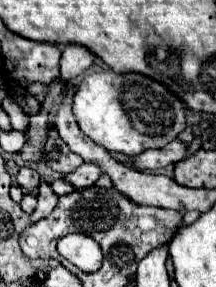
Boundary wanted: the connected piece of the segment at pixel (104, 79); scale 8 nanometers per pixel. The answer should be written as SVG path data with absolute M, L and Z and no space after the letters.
M93 72L83 78L73 96L73 114L85 136L109 152L137 156L149 148L163 148L185 128L185 104L163 84L137 72Z

